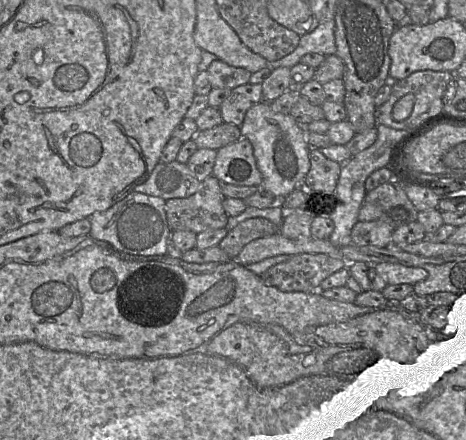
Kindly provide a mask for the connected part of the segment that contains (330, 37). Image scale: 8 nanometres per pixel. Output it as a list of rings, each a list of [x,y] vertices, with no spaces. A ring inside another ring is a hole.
[[[334,19],[320,21],[319,25],[312,32],[300,37],[297,48],[289,55],[280,60],[269,62],[267,68],[271,71],[279,67],[292,68],[300,63],[302,57],[308,53],[318,53],[325,56],[336,53]]]

